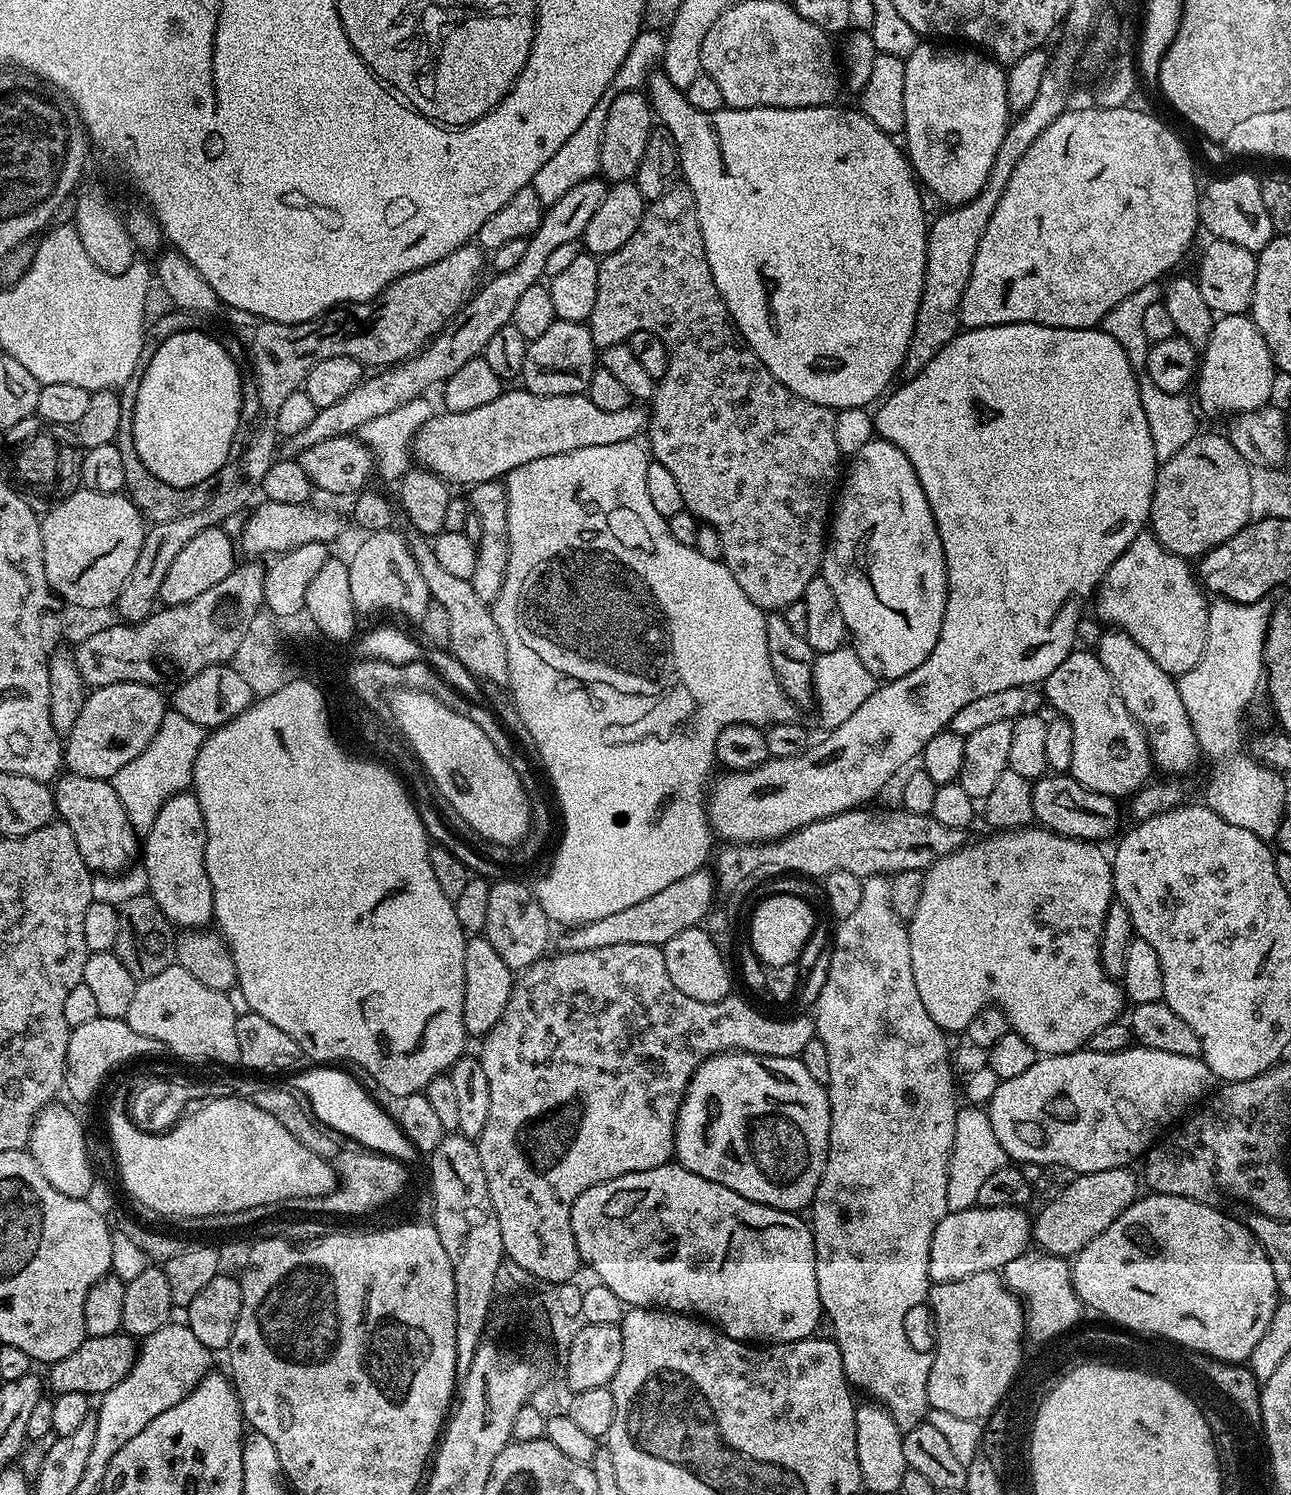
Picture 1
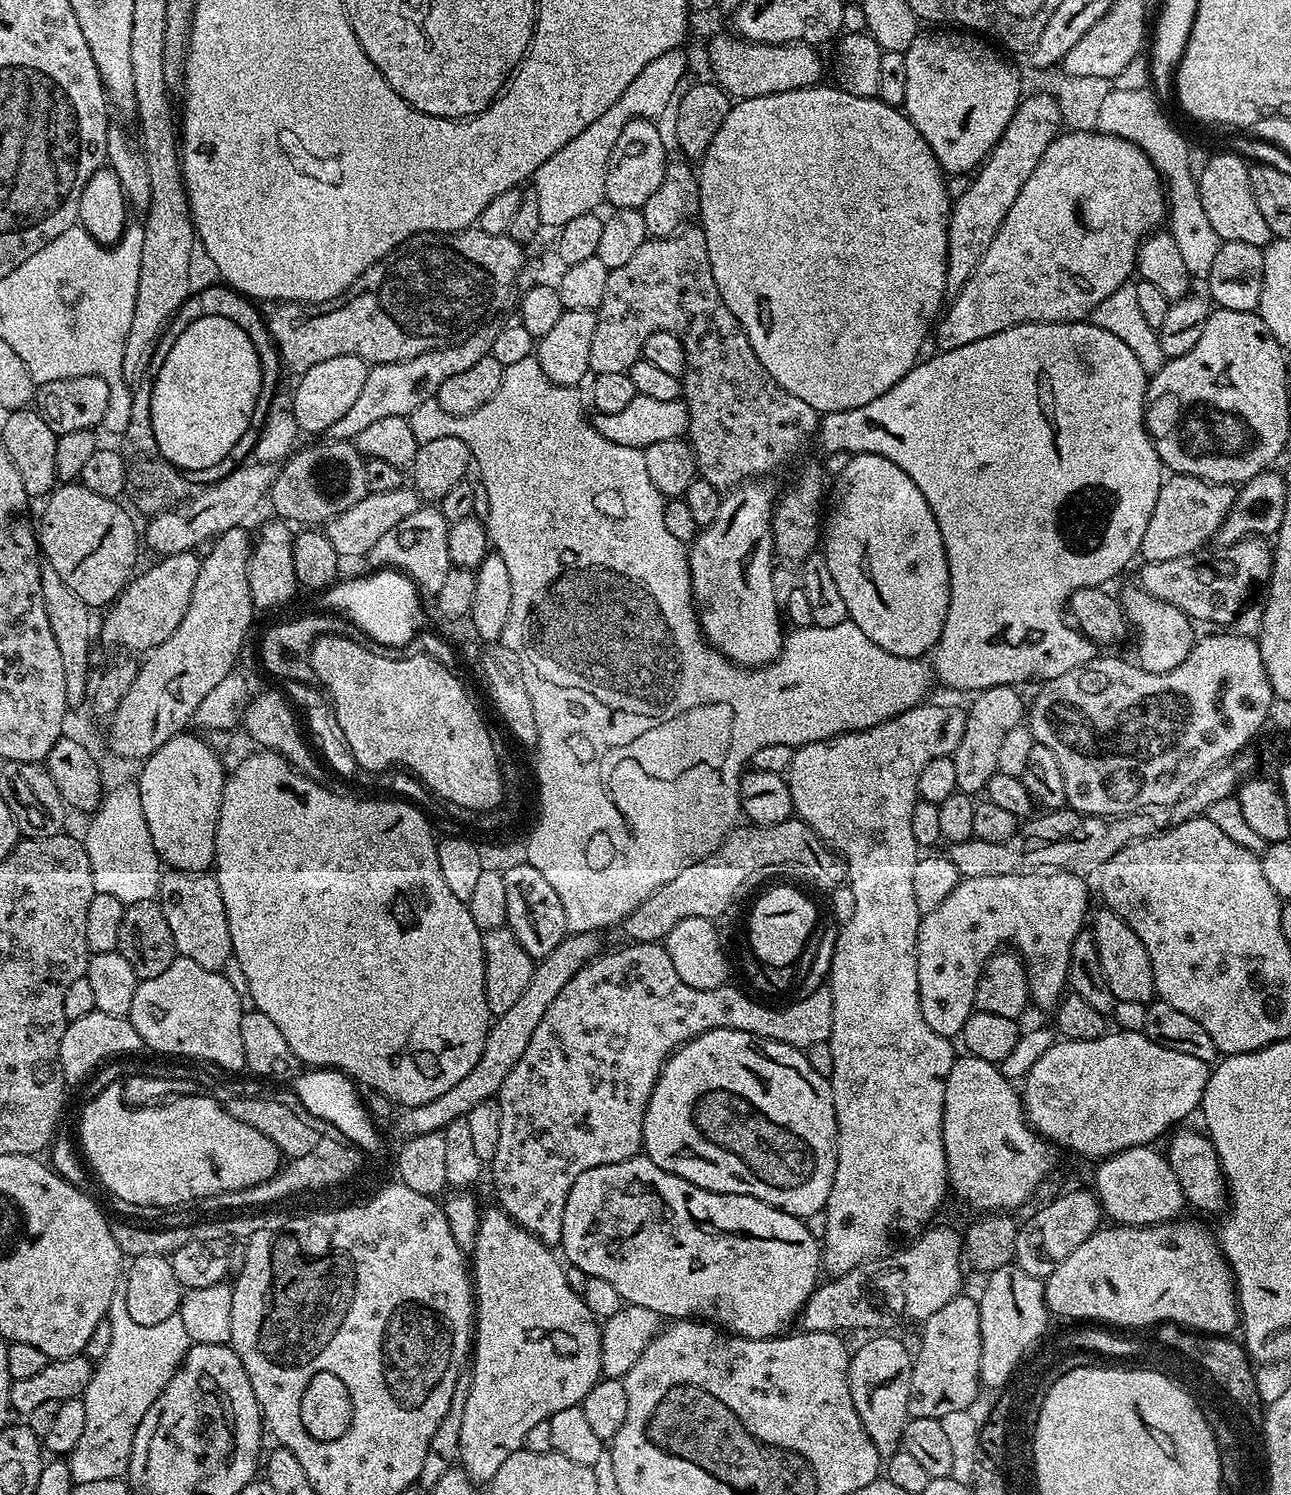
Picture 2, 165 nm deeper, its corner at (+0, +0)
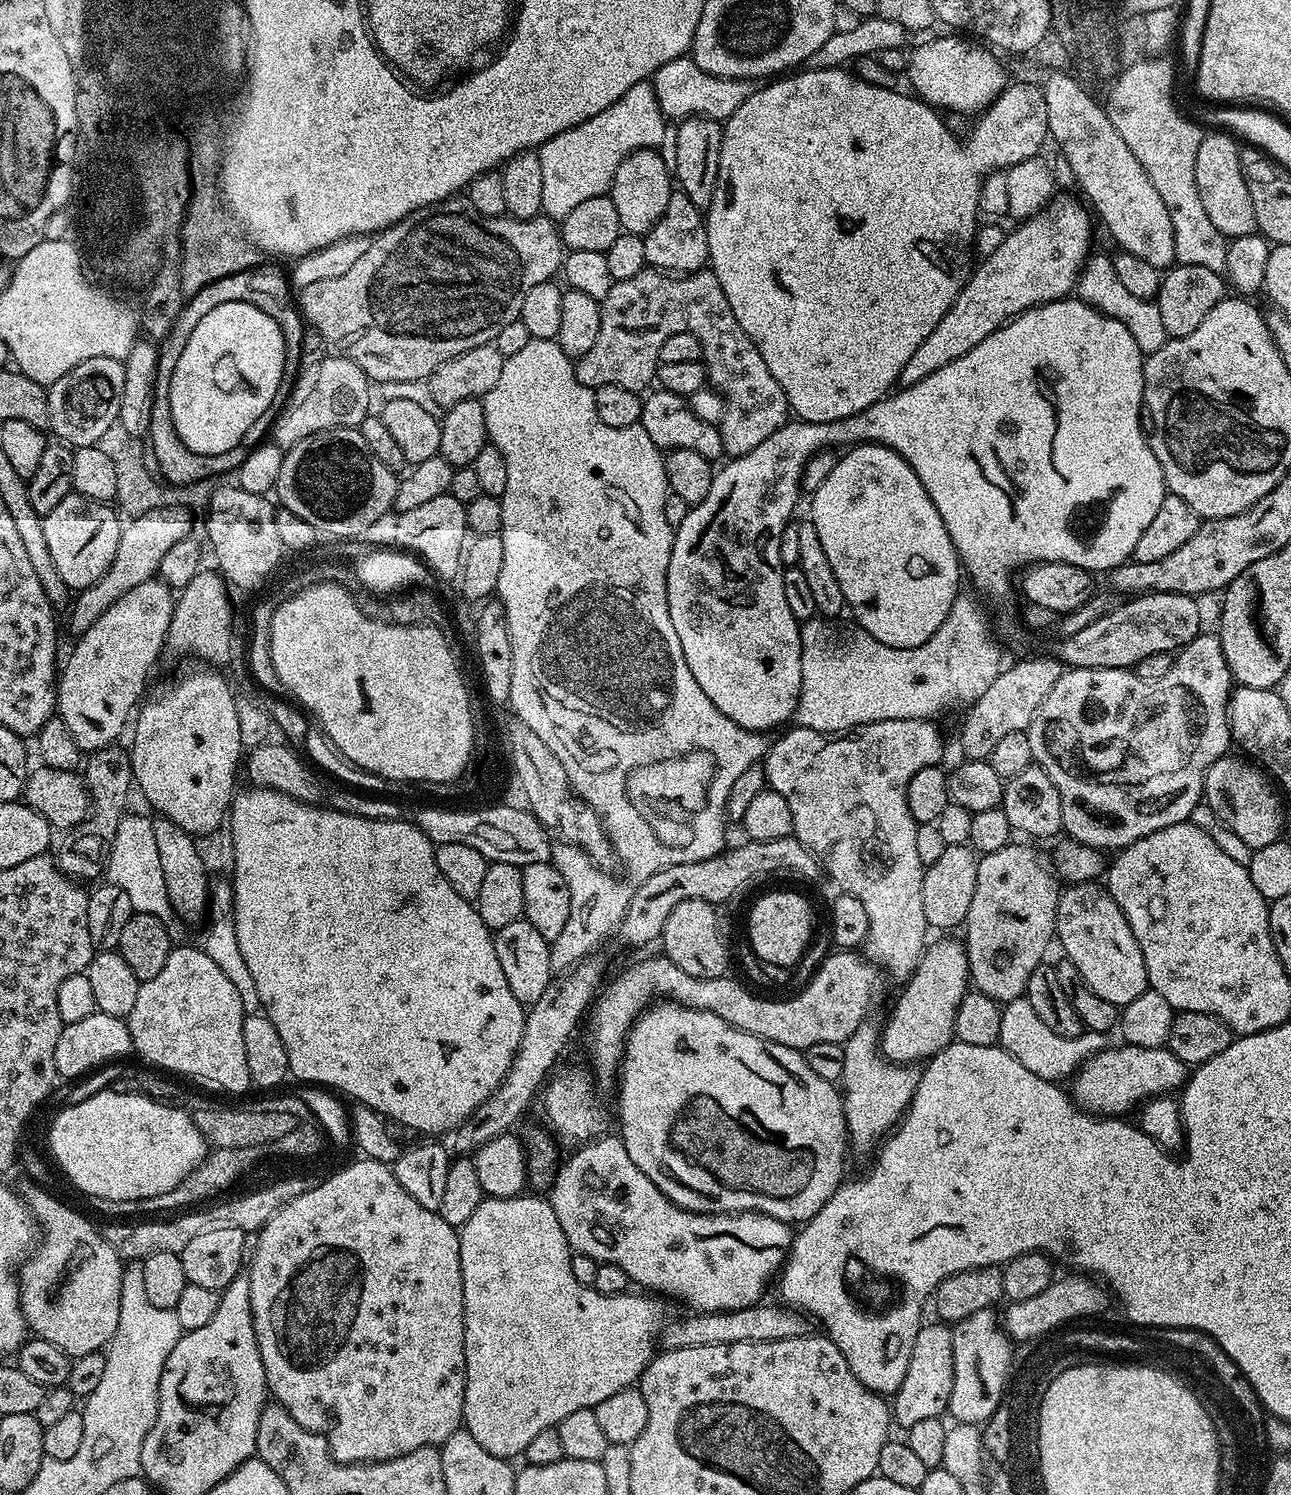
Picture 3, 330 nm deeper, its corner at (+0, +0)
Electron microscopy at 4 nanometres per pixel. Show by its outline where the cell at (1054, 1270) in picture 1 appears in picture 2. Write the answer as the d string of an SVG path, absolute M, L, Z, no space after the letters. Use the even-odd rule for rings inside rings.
M1015 1263L1002 1266L987 1273L984 1293L978 1296L980 1306L980 1337L982 1358L980 1359L980 1382L985 1389L1000 1390L1013 1378L1018 1358L1028 1344L1045 1339L1050 1307L1044 1297L1044 1280L1026 1274Z

